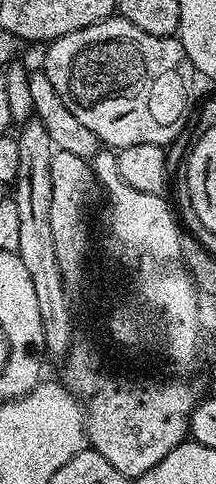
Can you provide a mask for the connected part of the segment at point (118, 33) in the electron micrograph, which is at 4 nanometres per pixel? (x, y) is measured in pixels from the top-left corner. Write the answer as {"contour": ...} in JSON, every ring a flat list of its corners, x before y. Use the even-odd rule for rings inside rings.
{"contour":[[108,18,81,30,73,30,73,34,58,36,46,48,41,71,47,75,49,82,53,82,53,90,61,94,61,102,65,102,69,111,84,126,89,126,89,130,93,130,108,149,142,144,171,146,182,134,183,128,179,123,191,108,191,79,196,79,197,73,175,36,145,34,145,30,137,30,133,22]]}

